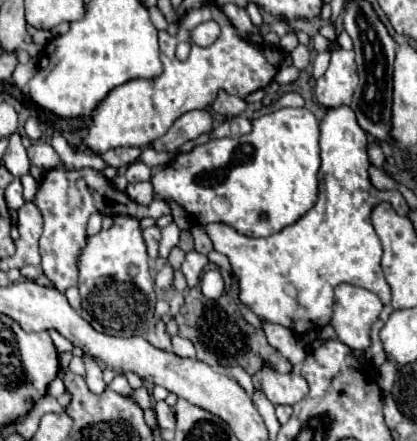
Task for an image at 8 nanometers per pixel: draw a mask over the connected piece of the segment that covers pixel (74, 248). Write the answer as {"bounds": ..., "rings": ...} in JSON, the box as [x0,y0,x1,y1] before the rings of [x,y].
{"bounds":[34,167,170,291],"rings":[[[64,167],[52,169],[44,175],[34,205],[44,215],[44,233],[40,237],[40,257],[42,257],[42,271],[54,283],[58,291],[66,291],[68,287],[78,283],[78,267],[76,259],[86,243],[86,221],[88,217],[98,211],[104,215],[130,215],[136,219],[144,217],[162,217],[170,213],[170,205],[162,199],[154,199],[150,205],[138,205],[130,201],[126,193],[120,193],[112,187],[112,183],[94,169],[80,169],[80,171],[66,171]]]}

